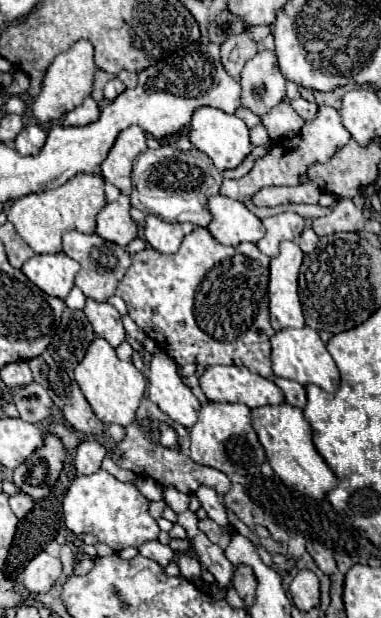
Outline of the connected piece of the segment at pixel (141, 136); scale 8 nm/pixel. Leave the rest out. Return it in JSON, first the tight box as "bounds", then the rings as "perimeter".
{"bounds":[101,126,147,196],"perimeter":[[[139,126],[125,128],[117,136],[109,156],[101,164],[103,180],[111,182],[113,186],[119,188],[121,194],[129,196],[131,194],[131,164],[135,156],[143,150],[147,150],[145,132]]]}

